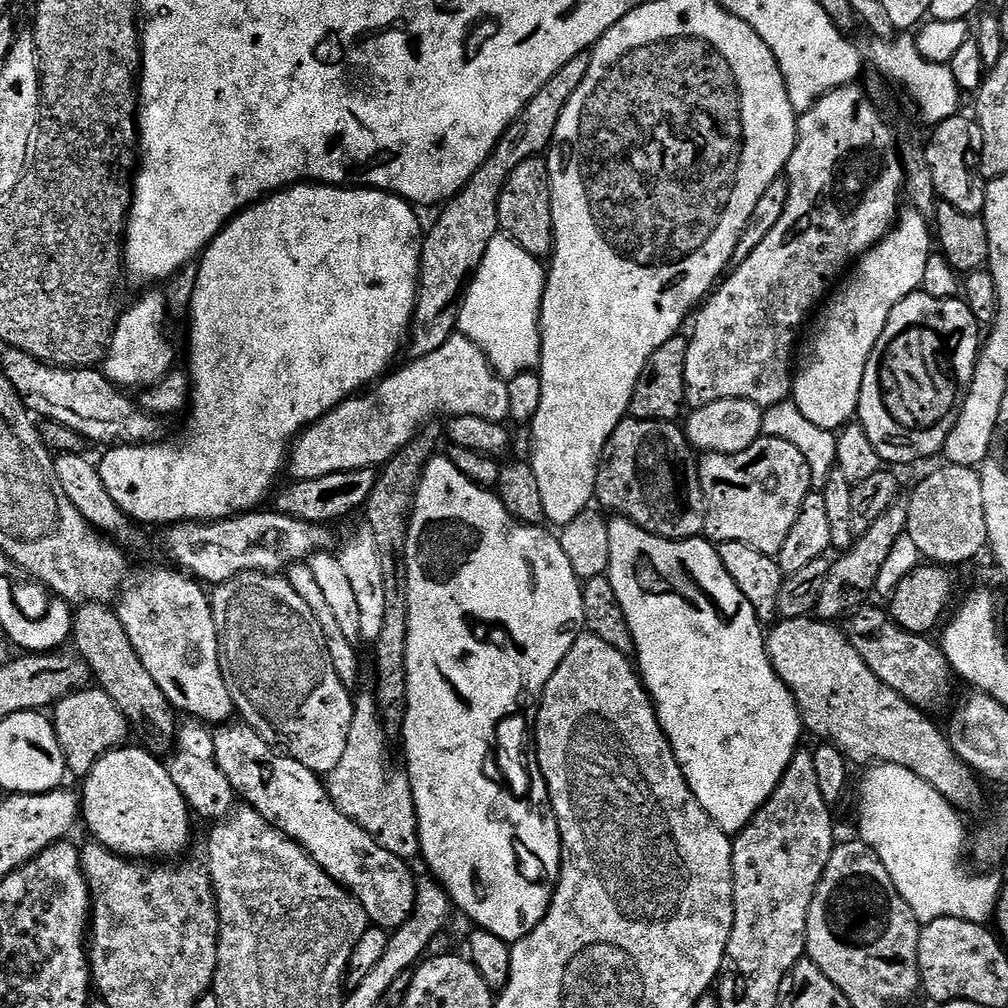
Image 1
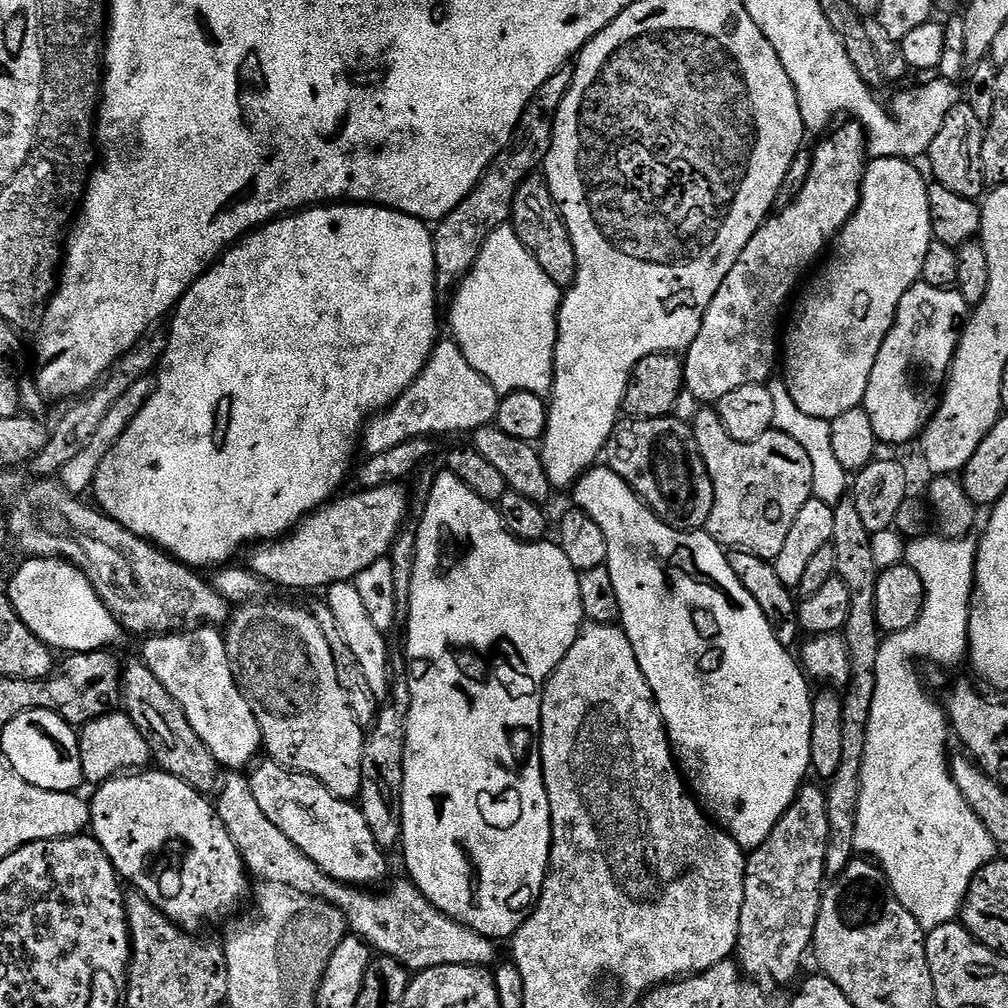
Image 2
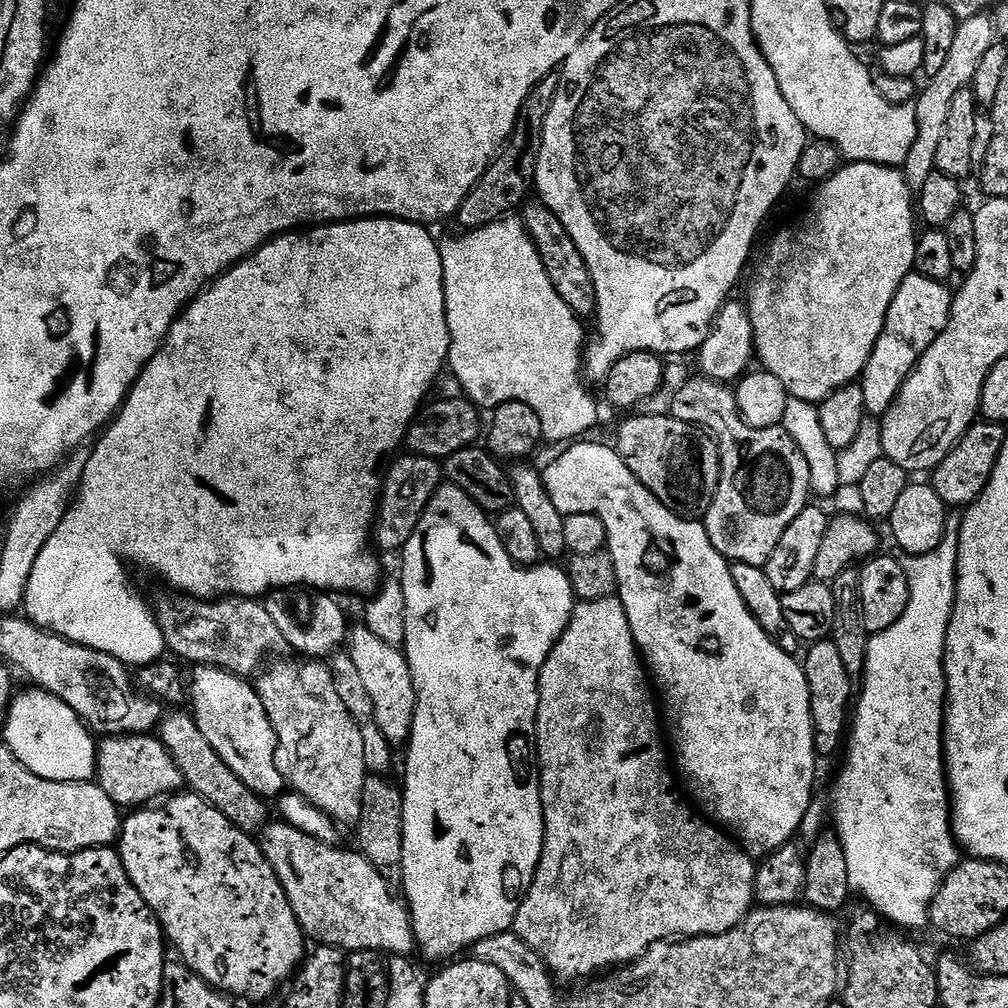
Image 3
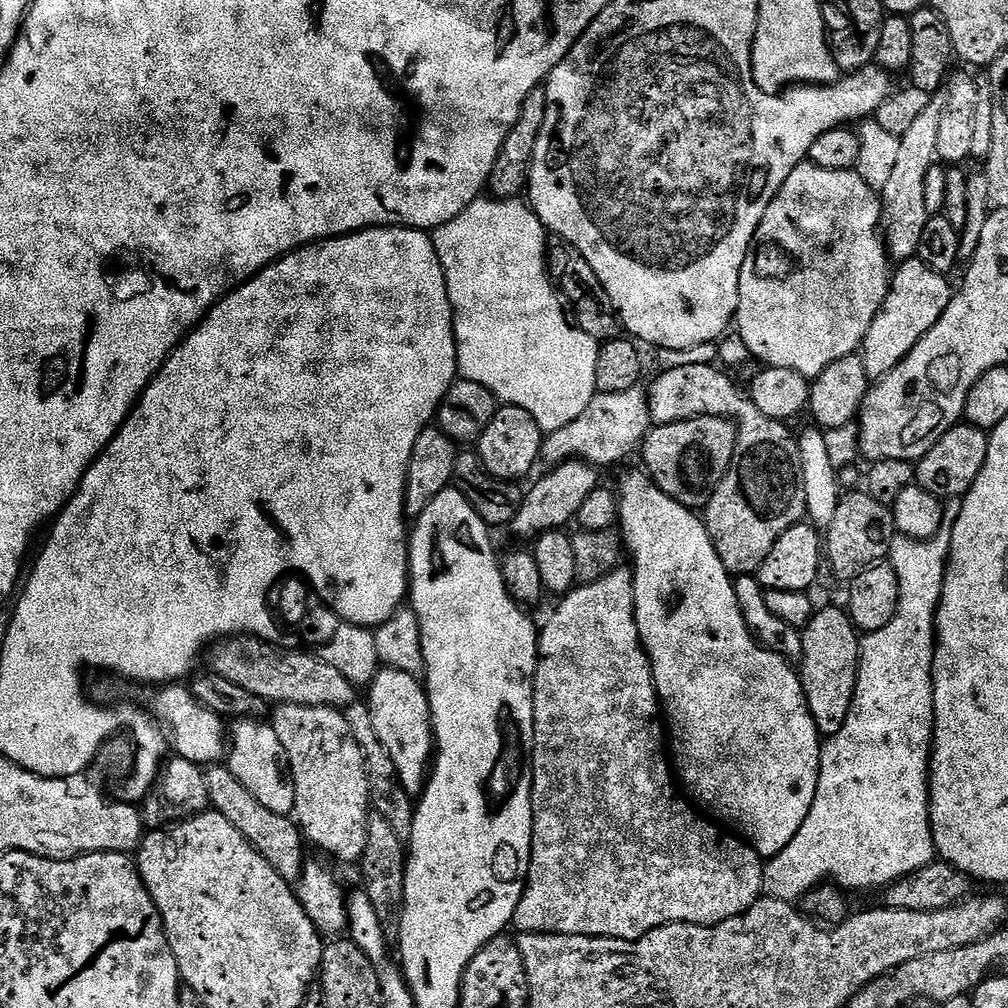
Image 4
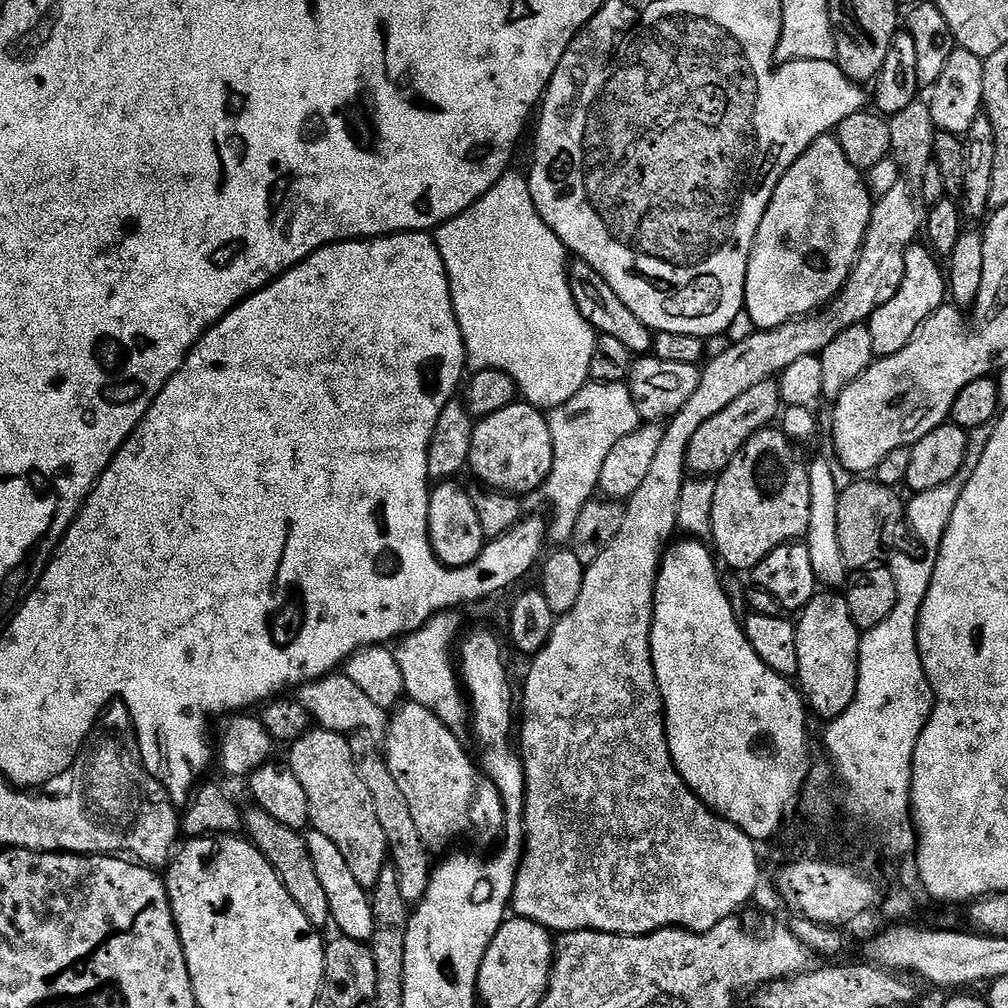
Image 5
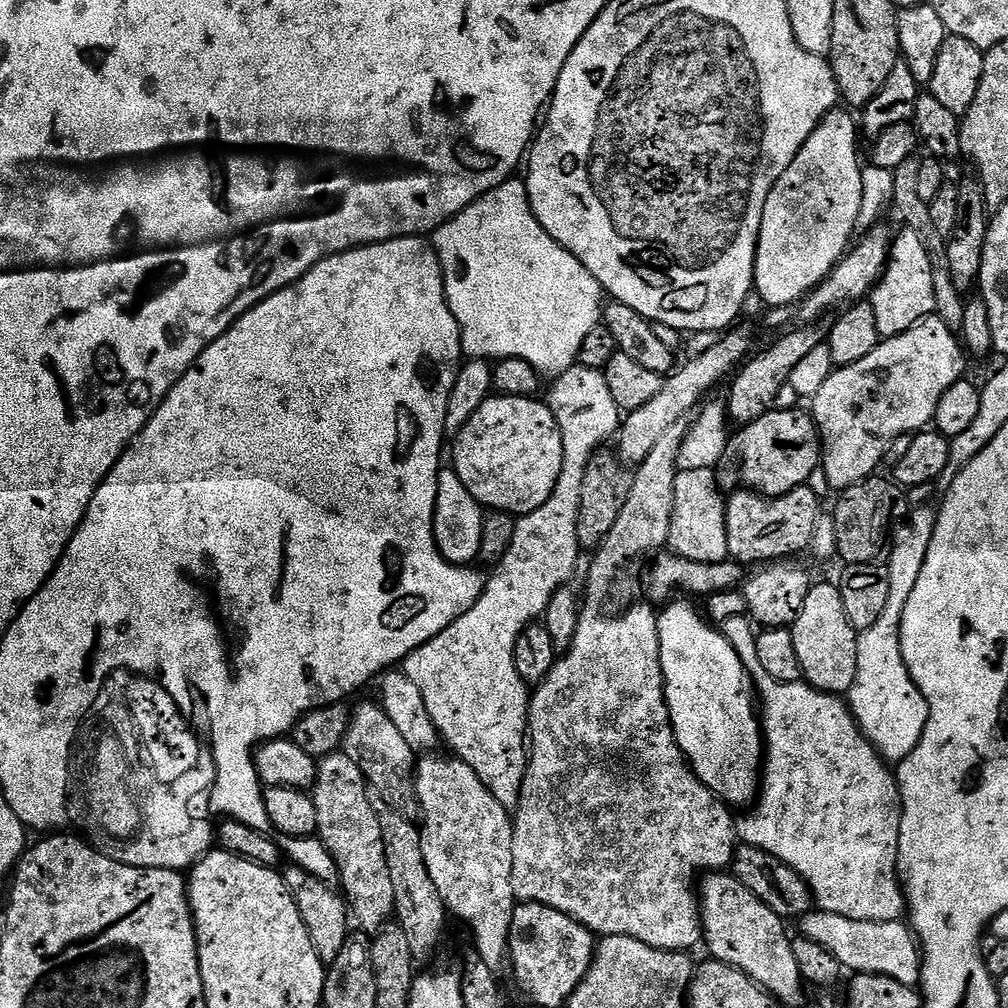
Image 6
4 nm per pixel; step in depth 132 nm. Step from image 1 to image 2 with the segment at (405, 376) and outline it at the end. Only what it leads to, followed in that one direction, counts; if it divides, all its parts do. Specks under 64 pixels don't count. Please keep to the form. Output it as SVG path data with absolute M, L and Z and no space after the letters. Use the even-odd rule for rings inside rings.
M451 338L441 339L437 343L436 349L433 350L432 356L426 362L424 367L424 373L421 374L419 378L411 386L405 390L404 393L395 400L394 403L389 408L384 409L383 412L371 417L365 423L362 429L362 448L368 456L373 456L374 454L386 454L386 450L394 450L394 446L402 446L402 442L410 442L414 438L419 436L427 436L432 438L437 438L442 432L466 432L466 434L472 434L477 428L486 427L491 425L496 418L496 411L500 405L502 399L501 393L494 390L494 386L490 386L490 382L486 382L486 378L482 378L482 374L478 374L478 370L474 370L474 366L470 366L470 362L466 362L466 354L462 354L462 350L456 345L455 340Z

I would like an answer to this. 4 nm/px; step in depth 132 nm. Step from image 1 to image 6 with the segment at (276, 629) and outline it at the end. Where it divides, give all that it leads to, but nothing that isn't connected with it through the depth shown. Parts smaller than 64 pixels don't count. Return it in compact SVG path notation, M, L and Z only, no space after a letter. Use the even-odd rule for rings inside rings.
M343 751L334 752L319 761L310 795L318 810L316 831L337 863L338 884L348 902L351 919L355 923L357 920L363 931L375 934L393 919L396 899L386 862L386 846L382 842L380 814L377 805L372 805L368 782L349 756Z

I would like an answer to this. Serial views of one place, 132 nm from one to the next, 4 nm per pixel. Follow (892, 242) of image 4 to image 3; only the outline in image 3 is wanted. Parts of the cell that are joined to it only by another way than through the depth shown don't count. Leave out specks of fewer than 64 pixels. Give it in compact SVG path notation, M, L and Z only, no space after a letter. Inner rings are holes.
M981 14L969 20L961 20L958 34L954 34L954 43L948 60L942 65L942 70L938 70L938 74L934 74L927 81L928 85L925 88L923 85L922 91L917 95L914 107L918 118L918 134L902 166L904 177L913 190L919 190L926 182L926 178L930 178L930 174L936 171L938 146L942 146L942 138L946 138L946 118L950 118L950 102L954 102L954 94L971 85L986 50L990 50L990 46L997 43L997 40L998 29L991 15Z

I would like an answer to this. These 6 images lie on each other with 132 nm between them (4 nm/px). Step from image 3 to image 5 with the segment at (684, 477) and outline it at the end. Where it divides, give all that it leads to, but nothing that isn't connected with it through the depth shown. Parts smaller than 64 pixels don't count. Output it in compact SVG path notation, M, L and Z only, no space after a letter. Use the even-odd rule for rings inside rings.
M775 379L758 382L758 386L746 390L746 394L734 398L726 410L718 410L710 422L702 422L698 426L698 434L690 438L688 447L688 461L686 468L696 478L716 478L734 462L738 450L746 446L746 442L763 428L769 427L781 415L782 401L780 399L780 385Z

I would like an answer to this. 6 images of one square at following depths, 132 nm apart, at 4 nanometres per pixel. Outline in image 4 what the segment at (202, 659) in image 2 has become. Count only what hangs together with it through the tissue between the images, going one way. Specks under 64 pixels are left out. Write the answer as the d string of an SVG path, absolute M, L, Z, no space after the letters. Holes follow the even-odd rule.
M237 720L230 728L230 743L226 749L226 767L266 806L266 810L274 810L274 814L292 816L294 806L294 782L288 767L288 755L284 752L282 742L278 742L278 734L271 723L260 720Z

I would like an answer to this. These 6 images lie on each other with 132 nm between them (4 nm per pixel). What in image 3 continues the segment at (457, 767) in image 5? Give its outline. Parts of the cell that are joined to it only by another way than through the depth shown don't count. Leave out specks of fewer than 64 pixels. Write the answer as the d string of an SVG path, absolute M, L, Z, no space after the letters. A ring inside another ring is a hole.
M363 626L353 627L349 631L346 648L354 658L354 666L358 666L366 691L370 693L370 702L374 702L374 718L378 722L378 730L382 730L382 734L392 745L407 745L416 713L416 691L403 651L382 642L382 638L376 637L370 629Z

